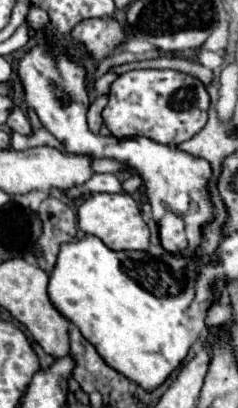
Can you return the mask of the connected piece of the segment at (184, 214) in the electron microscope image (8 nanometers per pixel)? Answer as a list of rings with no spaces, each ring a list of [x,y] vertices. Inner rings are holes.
[[[32,48],[20,60],[18,76],[26,90],[28,106],[38,114],[42,126],[64,144],[66,152],[84,154],[90,158],[114,158],[138,174],[144,182],[164,250],[184,258],[194,258],[202,242],[202,230],[214,218],[214,204],[208,192],[208,182],[212,176],[210,164],[204,162],[204,158],[196,158],[188,152],[152,142],[142,136],[118,140],[114,136],[104,138],[100,134],[92,134],[86,124],[86,110],[90,106],[84,84],[86,70],[76,62],[68,62],[60,48]]]

